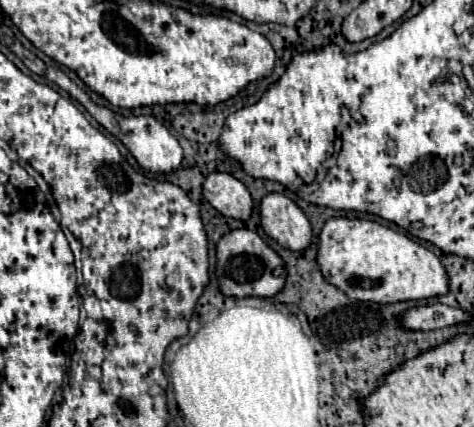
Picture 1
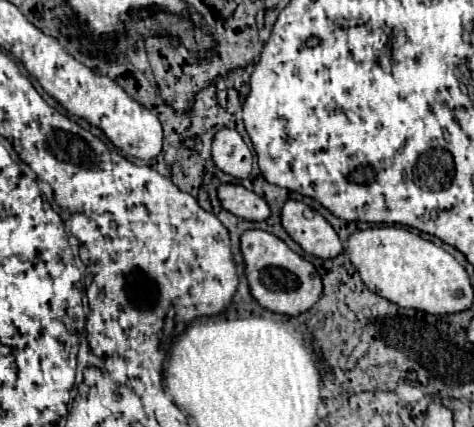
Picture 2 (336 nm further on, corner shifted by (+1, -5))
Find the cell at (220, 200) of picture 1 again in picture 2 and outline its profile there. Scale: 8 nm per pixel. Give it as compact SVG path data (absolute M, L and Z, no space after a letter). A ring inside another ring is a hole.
M232 183L220 185L218 187L218 199L228 213L232 213L240 219L264 221L270 215L266 201L262 197L258 197L254 191L244 189L242 185L232 185Z

